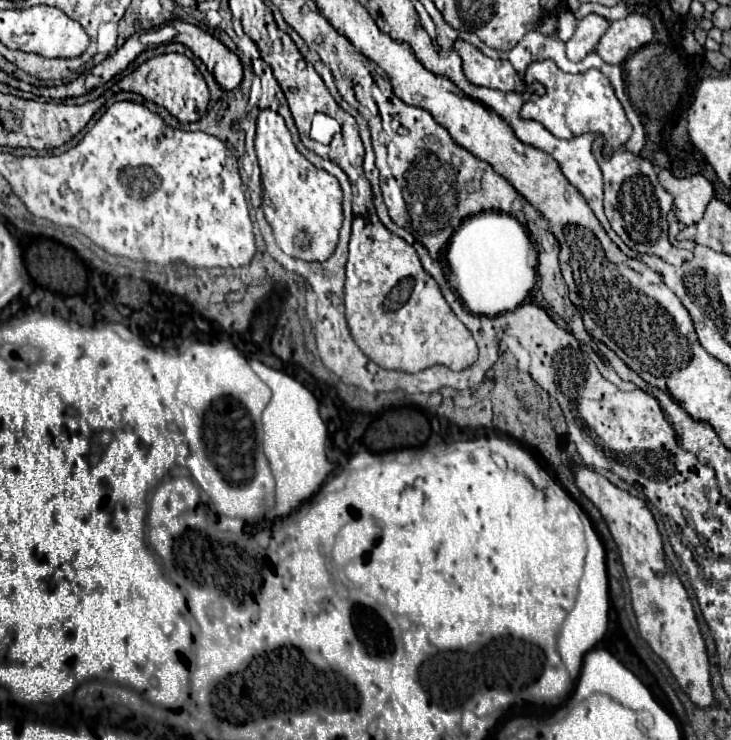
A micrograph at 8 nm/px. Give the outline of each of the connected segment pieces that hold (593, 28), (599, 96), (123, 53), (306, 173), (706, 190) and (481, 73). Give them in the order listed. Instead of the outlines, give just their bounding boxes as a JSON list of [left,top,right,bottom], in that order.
[[566,13,610,61],[520,59,632,153],[92,33,146,83],[256,109,342,261],[658,169,714,225],[454,39,518,91]]

